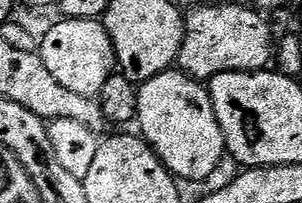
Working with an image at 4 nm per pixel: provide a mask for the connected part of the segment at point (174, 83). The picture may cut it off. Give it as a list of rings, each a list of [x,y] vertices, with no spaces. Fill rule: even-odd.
[[[168,70],[138,85],[138,131],[172,176],[183,180],[207,180],[225,160],[225,145],[211,93],[182,70]]]

